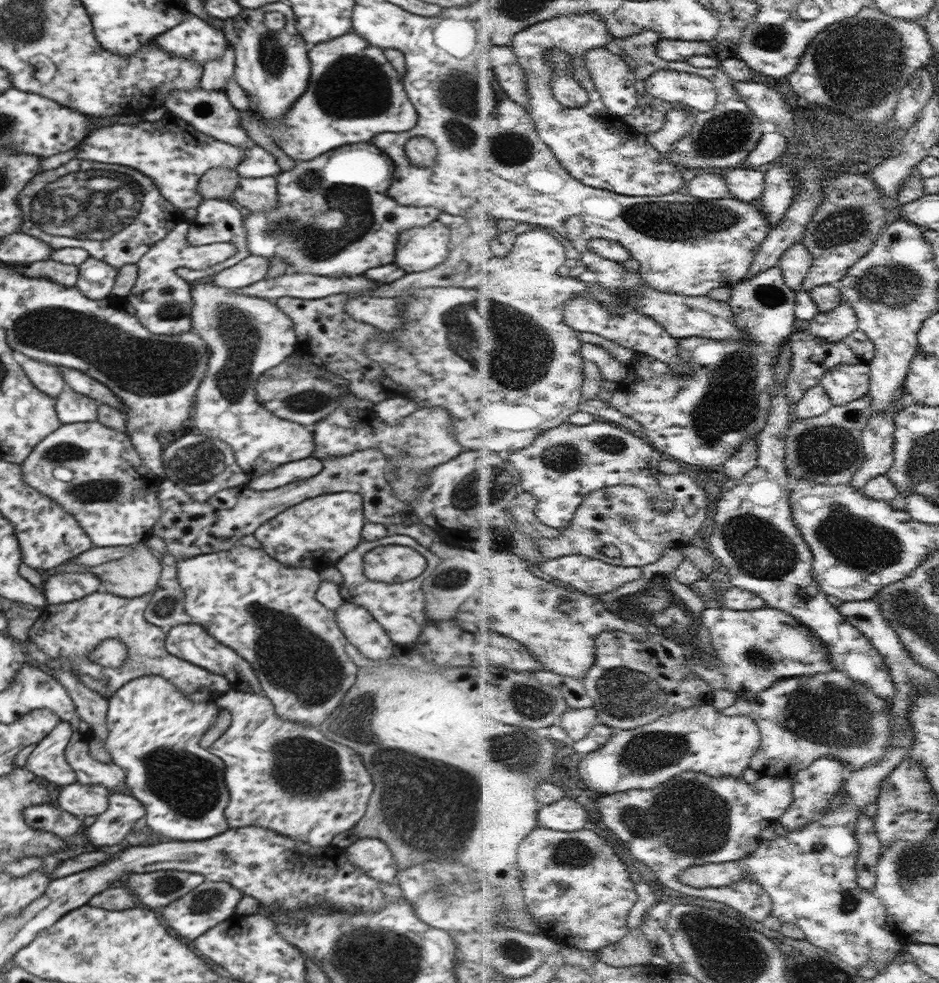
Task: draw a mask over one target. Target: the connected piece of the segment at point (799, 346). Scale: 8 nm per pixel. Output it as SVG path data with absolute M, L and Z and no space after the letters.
M810 329L796 330L792 334L791 345L794 349L793 369L789 376L789 398L798 407L808 397L810 389L819 388L826 373L841 364L860 365L869 363L876 358L876 343L862 330L847 336L840 342L828 342L811 333Z

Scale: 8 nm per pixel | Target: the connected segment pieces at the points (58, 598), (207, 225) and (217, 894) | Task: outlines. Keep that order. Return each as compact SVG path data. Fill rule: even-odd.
M59 572L44 581L44 584L46 590L43 591L43 596L47 605L56 606L62 602L66 604L85 598L88 594L96 592L102 581L90 572L88 574Z
M208 199L203 200L197 207L197 215L194 220L190 222L188 226L188 232L186 238L188 244L191 246L204 246L204 244L216 244L220 242L230 242L236 247L236 253L230 259L218 264L207 264L203 266L195 266L192 269L189 268L177 268L177 275L183 278L188 283L193 280L200 280L205 276L213 276L218 274L221 270L230 268L235 264L238 264L241 260L251 256L248 246L246 246L247 232L244 228L244 211L236 204L230 203L224 199Z
M205 880L194 890L190 890L178 900L172 901L168 906L165 906L164 910L162 910L162 918L184 941L191 942L234 914L236 905L243 896L242 892L230 886L227 882Z

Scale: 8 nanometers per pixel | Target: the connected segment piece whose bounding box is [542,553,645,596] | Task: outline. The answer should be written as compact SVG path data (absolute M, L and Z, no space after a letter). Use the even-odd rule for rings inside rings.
M582 553L564 556L562 558L546 559L542 564L542 570L554 578L567 582L577 590L590 595L604 595L618 589L626 584L637 581L644 576L645 567L615 565L604 562L602 559L592 558Z

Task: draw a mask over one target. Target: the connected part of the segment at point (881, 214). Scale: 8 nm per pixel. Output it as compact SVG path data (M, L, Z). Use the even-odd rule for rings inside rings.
M835 172L834 180L826 182L824 204L816 211L814 218L809 222L807 232L803 238L808 250L814 254L816 261L806 277L804 289L812 292L813 288L823 284L838 284L846 278L849 270L862 261L877 244L877 240L882 236L889 222L889 210L883 201L882 188L873 179L862 174L852 174L852 172Z

